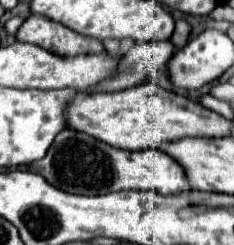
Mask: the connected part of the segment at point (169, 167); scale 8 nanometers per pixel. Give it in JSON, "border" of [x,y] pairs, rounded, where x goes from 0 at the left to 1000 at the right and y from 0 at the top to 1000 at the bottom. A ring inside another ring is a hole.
{"border":[[[291,518],[248,543],[248,567],[231,567],[197,641],[94,690],[179,714],[214,755],[282,788],[333,788],[333,796],[444,796],[521,771],[590,771],[590,780],[650,771],[692,796],[735,796],[812,771],[786,690],[744,649],[726,649],[726,633],[675,608],[615,608],[615,616],[496,608],[453,592],[444,576],[419,576],[385,551],[359,551]]]}

